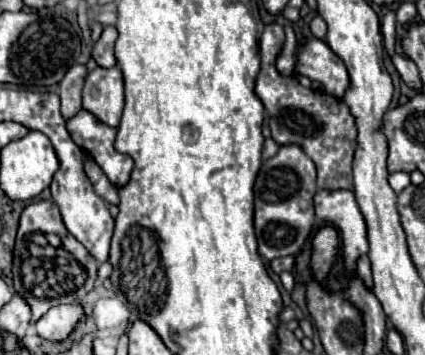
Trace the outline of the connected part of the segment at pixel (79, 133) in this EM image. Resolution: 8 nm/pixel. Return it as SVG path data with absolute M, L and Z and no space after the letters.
M80 110L66 122L66 126L72 140L100 164L114 186L124 186L128 182L132 158L114 150L116 128L98 126L98 122L94 122L94 116L86 110Z

